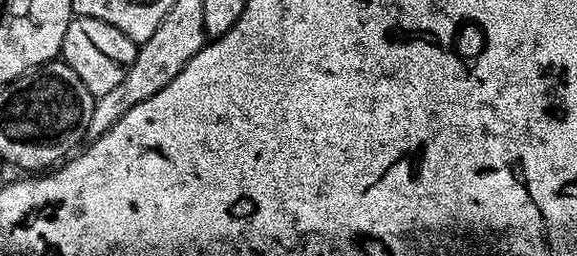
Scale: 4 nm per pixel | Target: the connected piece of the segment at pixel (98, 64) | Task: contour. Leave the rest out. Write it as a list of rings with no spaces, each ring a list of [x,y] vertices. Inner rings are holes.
[[[80,16],[71,19],[60,54],[63,61],[79,75],[89,92],[97,98],[108,94],[124,78],[126,69],[132,66],[137,53],[137,44],[122,31],[99,19]]]

